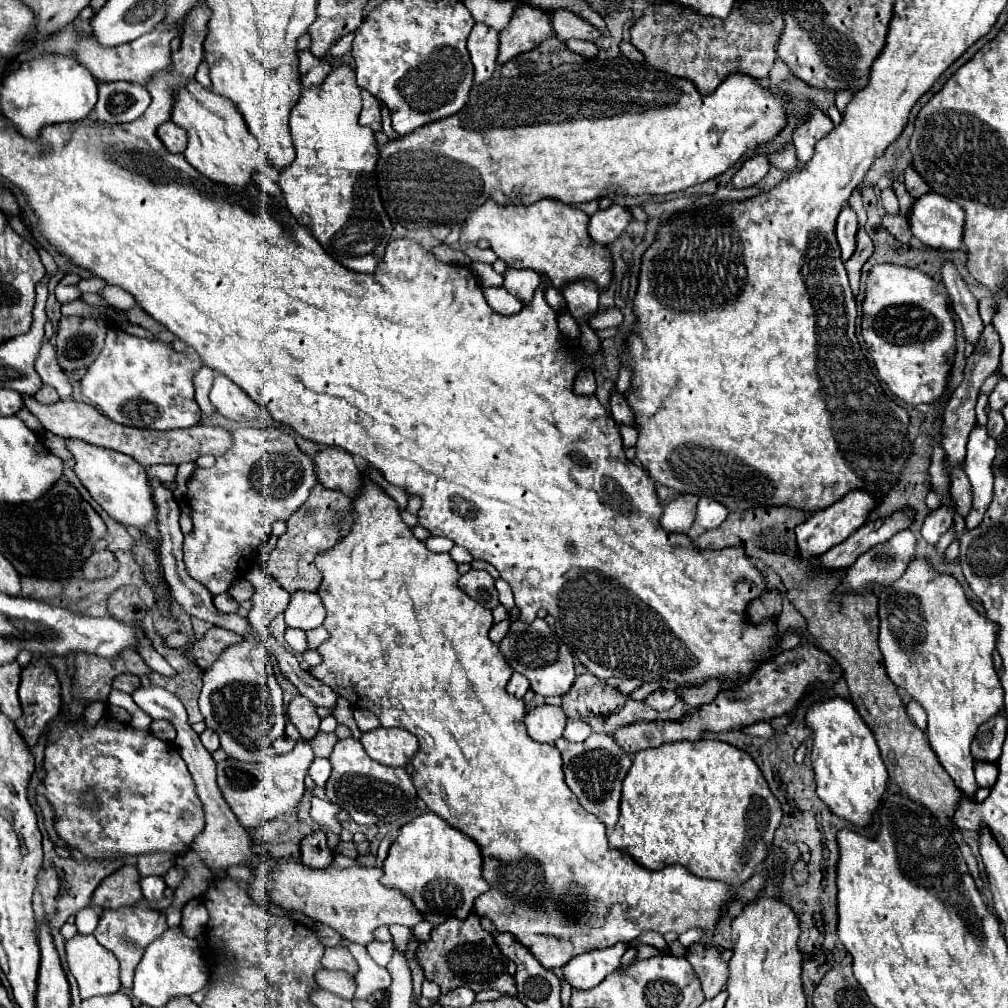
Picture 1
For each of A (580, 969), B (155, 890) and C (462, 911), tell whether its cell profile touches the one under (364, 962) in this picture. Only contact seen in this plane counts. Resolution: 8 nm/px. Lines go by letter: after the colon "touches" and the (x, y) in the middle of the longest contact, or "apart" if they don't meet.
A: apart
B: apart
C: apart

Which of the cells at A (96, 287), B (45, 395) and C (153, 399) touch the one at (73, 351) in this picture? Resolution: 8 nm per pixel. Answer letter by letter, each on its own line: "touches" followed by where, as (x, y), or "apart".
A: apart
B: apart
C: touches (102, 347)

